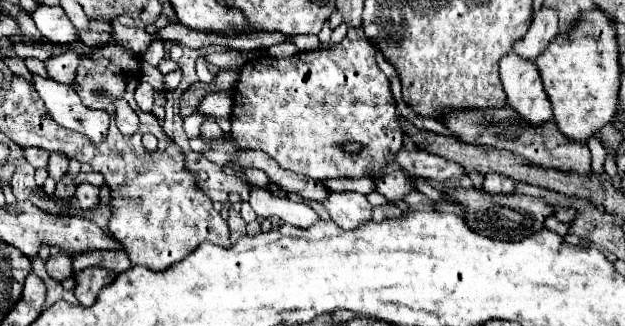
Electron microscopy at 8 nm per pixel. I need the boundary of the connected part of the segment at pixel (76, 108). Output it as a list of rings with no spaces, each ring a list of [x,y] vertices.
[[[34,75],[34,89],[40,93],[48,113],[58,125],[86,135],[94,144],[106,139],[110,115],[106,111],[84,107],[72,85]]]

